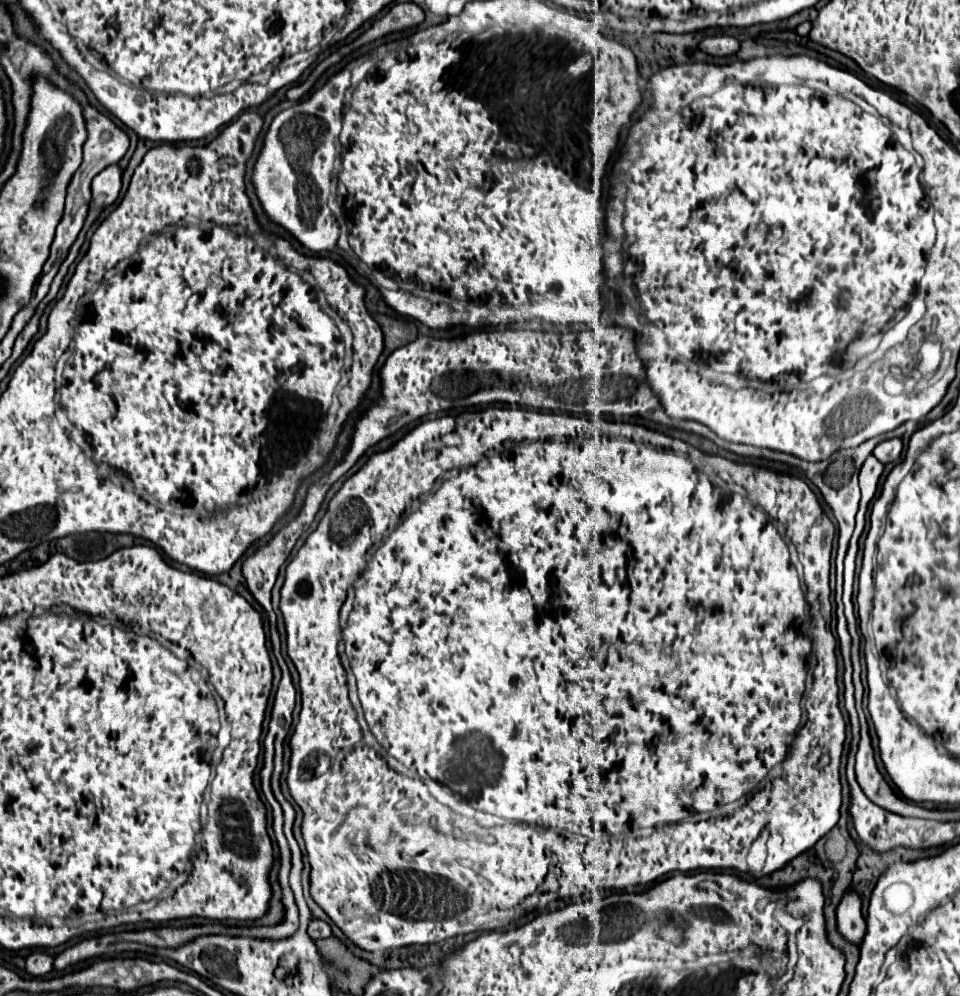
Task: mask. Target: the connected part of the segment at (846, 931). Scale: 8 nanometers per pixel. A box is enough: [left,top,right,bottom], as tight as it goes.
[836,892,866,944]

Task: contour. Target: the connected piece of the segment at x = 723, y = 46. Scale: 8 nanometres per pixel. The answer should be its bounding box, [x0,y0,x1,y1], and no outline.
[700,36,740,56]

